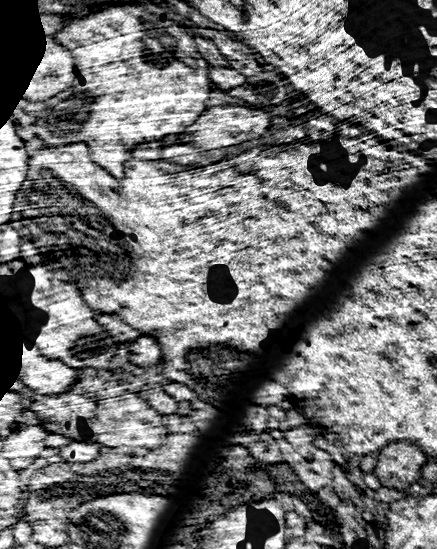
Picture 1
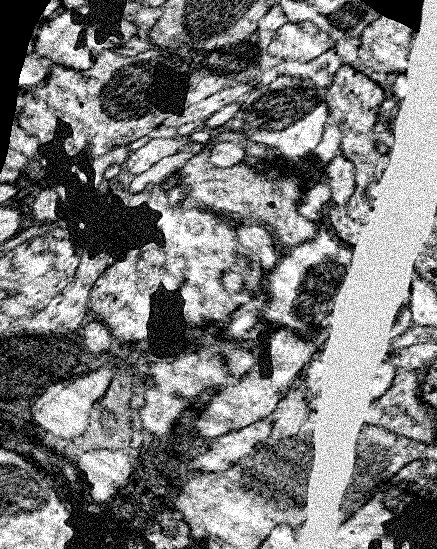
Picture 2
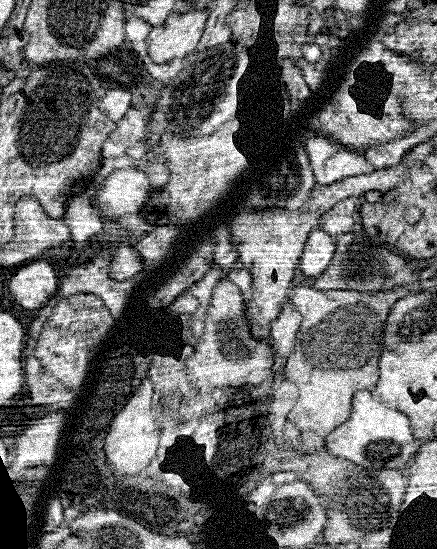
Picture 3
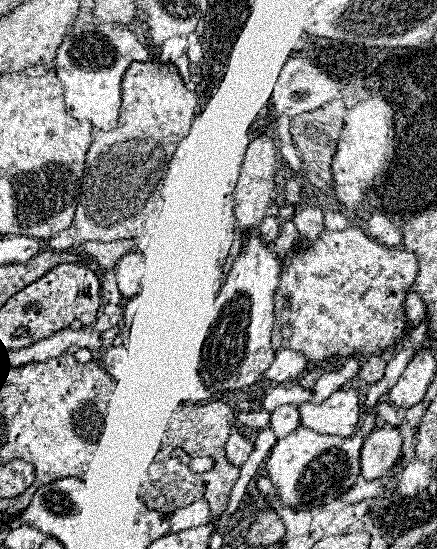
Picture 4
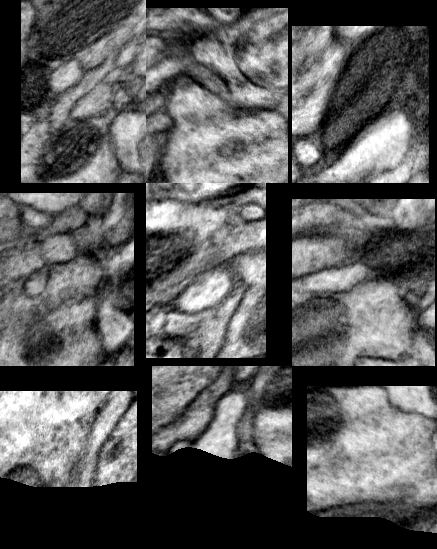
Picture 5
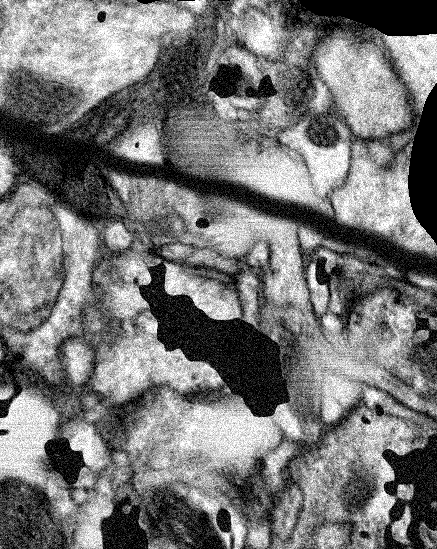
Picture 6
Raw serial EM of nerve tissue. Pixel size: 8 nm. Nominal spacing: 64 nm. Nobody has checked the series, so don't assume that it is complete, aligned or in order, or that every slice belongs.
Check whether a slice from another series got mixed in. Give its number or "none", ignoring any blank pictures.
1

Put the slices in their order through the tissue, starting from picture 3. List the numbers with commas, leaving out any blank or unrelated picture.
3, 6, 2, 5, 4

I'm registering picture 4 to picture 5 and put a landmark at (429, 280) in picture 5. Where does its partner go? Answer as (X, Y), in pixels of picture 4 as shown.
(199, 63)

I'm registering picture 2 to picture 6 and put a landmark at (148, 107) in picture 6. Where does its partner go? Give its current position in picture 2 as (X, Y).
(92, 504)

